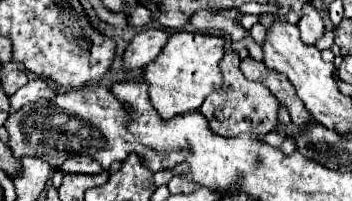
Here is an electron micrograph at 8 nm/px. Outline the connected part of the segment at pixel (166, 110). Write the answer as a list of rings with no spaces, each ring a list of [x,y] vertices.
[[[175,32],[165,44],[163,52],[145,68],[145,80],[149,86],[149,98],[155,110],[163,120],[169,120],[177,114],[201,108],[203,100],[217,92],[223,84],[223,74],[219,72],[219,62],[225,54],[225,38],[209,34],[191,34]]]

